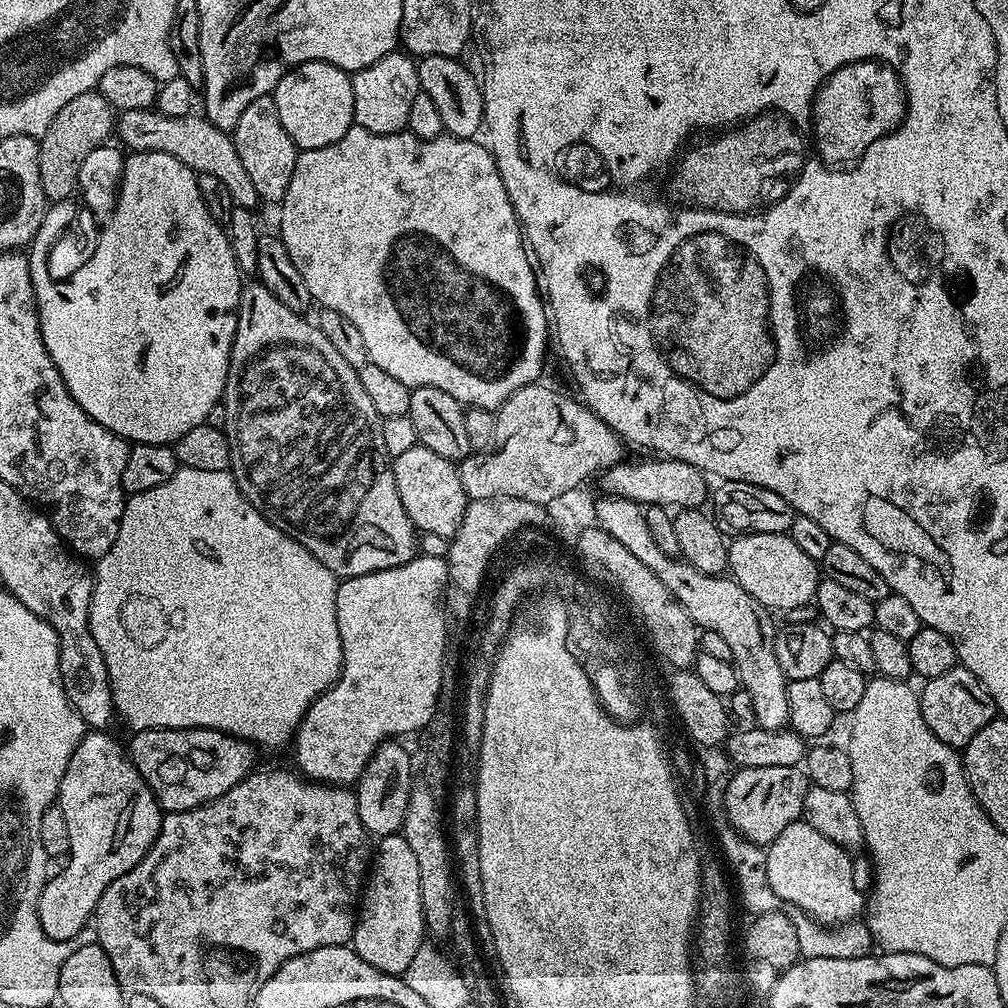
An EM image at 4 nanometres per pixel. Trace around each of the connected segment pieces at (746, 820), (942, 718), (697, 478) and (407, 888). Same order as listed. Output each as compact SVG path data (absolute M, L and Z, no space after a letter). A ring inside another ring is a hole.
M800 766L736 768L724 790L722 812L728 815L727 823L750 843L767 846L782 834L782 830L786 830L786 826L803 817L809 787L808 778Z
M962 666L946 670L946 674L938 674L938 678L924 680L922 686L924 689L921 687L918 692L922 718L926 718L926 726L930 726L930 730L951 748L963 750L982 726L997 719L996 704L990 694L980 679Z
M652 458L656 460L640 460L637 464L621 462L610 466L602 473L603 491L610 496L620 496L641 506L657 504L666 509L700 510L709 503L709 477L694 466L681 460L671 458Z
M401 833L383 836L377 844L374 863L360 900L352 948L368 965L382 973L400 976L410 966L426 936L419 867L414 850Z

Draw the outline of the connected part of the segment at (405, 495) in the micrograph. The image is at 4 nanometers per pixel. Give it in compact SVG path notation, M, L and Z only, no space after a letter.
M418 442L406 450L406 454L398 454L392 460L392 473L398 486L398 498L402 498L402 506L413 528L421 533L429 532L432 536L453 537L462 526L469 503L466 490L462 488L459 467Z

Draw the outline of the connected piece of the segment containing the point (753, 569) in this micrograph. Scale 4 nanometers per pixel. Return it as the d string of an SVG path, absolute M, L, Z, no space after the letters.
M783 532L737 535L728 546L728 572L731 579L737 580L742 590L750 594L750 598L769 610L781 608L784 614L792 608L803 609L804 604L811 605L822 579L817 561L812 560L810 554L805 554Z

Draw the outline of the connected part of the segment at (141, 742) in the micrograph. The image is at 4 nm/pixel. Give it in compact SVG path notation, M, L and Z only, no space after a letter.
M142 728L133 736L136 737L132 741L127 741L126 755L148 783L165 813L185 812L209 804L214 798L226 794L226 790L238 786L238 782L245 780L254 768L253 749L245 741L229 732L219 732L217 728Z

